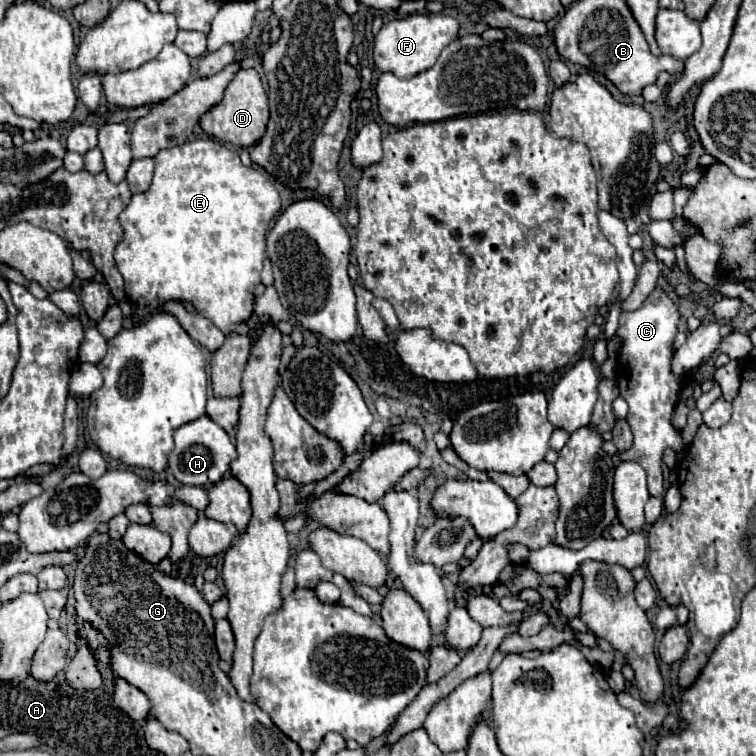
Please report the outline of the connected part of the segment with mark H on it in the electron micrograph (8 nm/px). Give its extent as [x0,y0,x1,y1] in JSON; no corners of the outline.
[169,415,237,487]

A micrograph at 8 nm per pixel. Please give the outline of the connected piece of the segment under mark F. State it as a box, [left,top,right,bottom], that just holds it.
[373,13,459,77]

